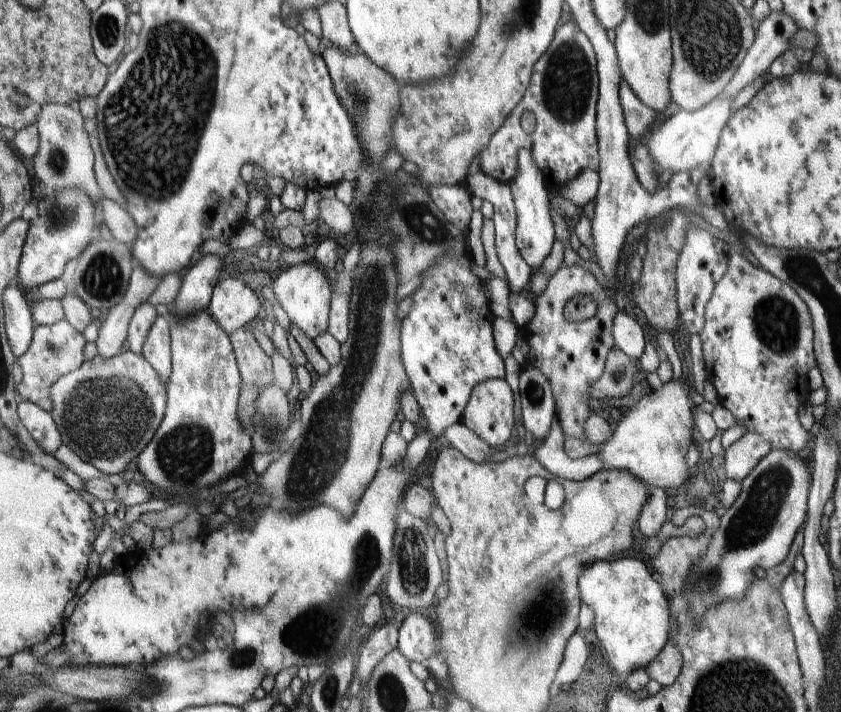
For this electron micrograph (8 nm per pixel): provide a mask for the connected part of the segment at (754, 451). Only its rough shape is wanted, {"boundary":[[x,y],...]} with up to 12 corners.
{"boundary":[[756,433],[725,450],[727,478],[742,482],[772,450]]}

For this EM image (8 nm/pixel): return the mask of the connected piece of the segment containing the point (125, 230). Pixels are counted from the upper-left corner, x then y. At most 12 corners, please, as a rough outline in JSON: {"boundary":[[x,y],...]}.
{"boundary":[[105,196],[102,220],[129,247],[137,226],[128,211]]}

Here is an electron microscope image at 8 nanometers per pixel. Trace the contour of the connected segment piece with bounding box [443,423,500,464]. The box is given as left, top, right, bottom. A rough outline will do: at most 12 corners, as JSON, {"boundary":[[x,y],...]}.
{"boundary":[[456,423],[443,435],[454,449],[478,464],[496,462],[500,449]]}

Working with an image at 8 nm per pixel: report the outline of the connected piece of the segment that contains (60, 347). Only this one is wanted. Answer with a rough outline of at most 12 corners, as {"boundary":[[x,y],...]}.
{"boundary":[[66,319],[35,325],[18,394],[53,409],[50,387],[84,360]]}

